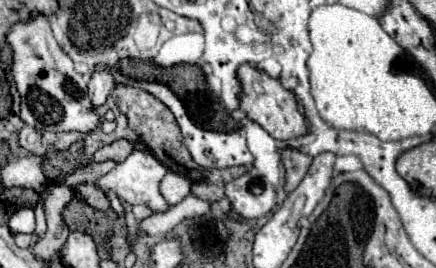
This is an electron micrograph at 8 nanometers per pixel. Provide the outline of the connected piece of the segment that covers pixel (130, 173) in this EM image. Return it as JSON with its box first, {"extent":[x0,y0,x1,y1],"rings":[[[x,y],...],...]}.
{"extent":[96,147,170,213],"rings":[[[134,147],[132,153],[128,155],[126,161],[118,163],[110,173],[106,173],[104,177],[100,177],[96,181],[96,187],[100,187],[102,191],[114,191],[120,195],[120,199],[128,205],[146,205],[150,207],[154,213],[164,213],[170,209],[170,205],[166,203],[166,199],[160,195],[158,191],[158,185],[162,181],[162,177],[166,175],[166,167],[148,151],[140,149],[140,147]]]}

